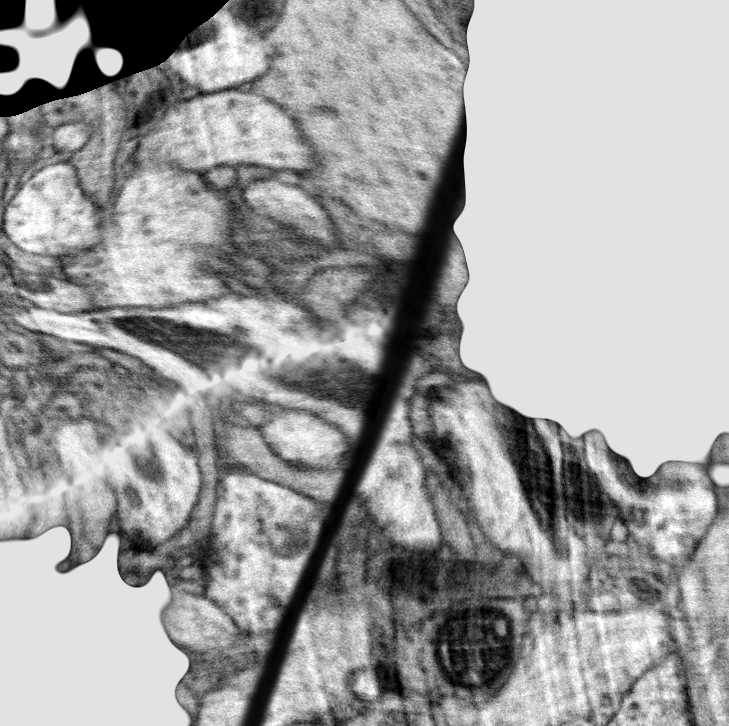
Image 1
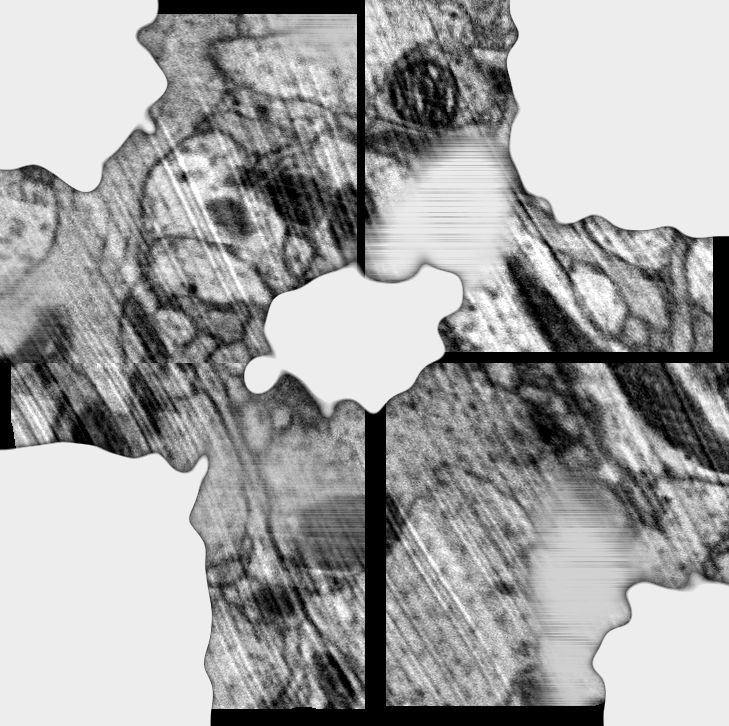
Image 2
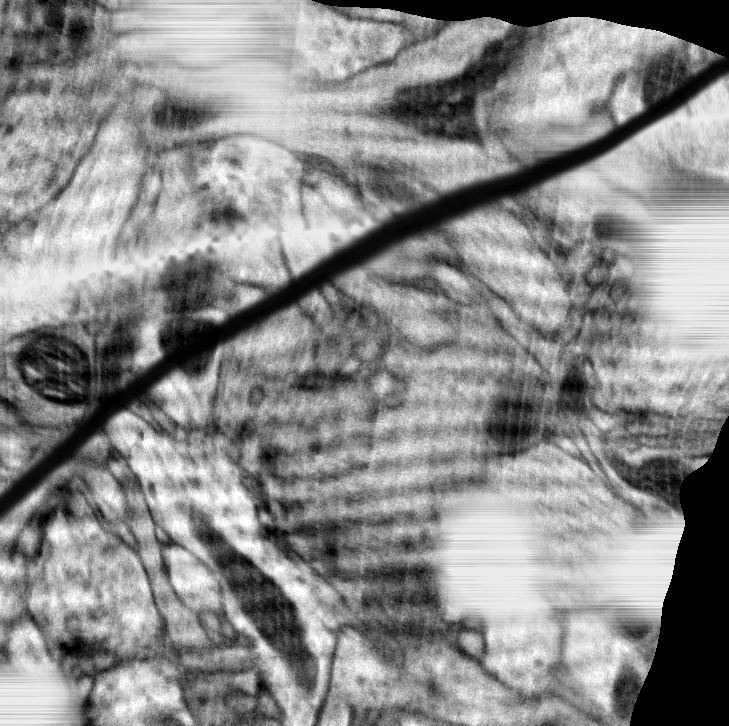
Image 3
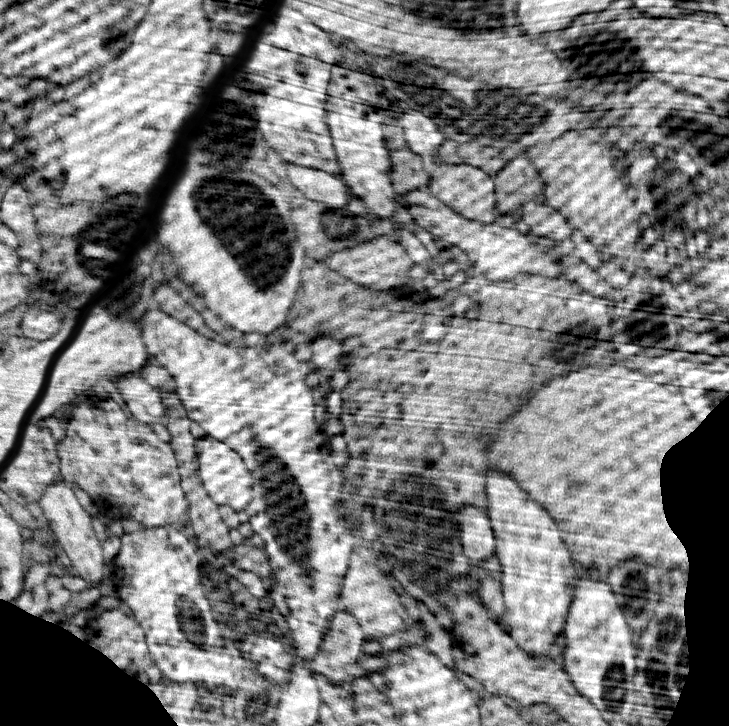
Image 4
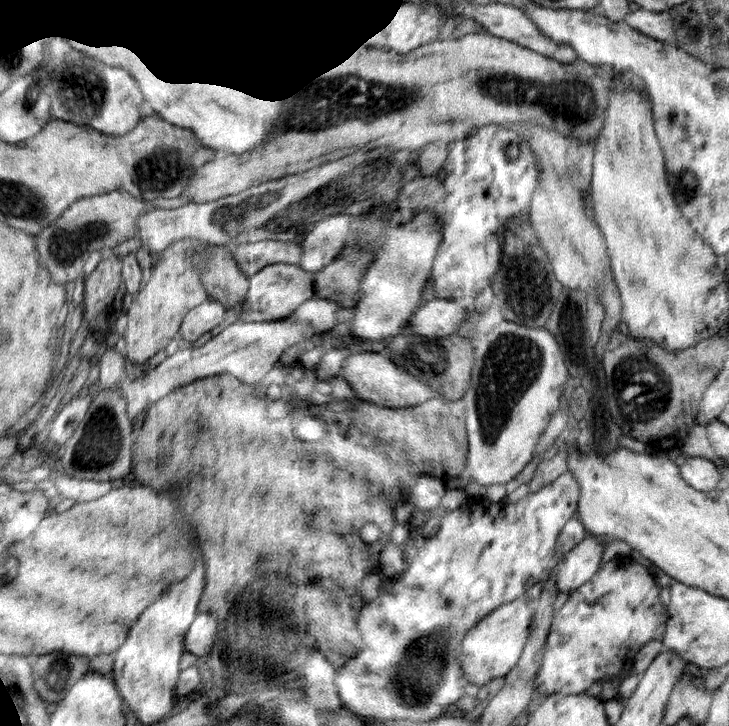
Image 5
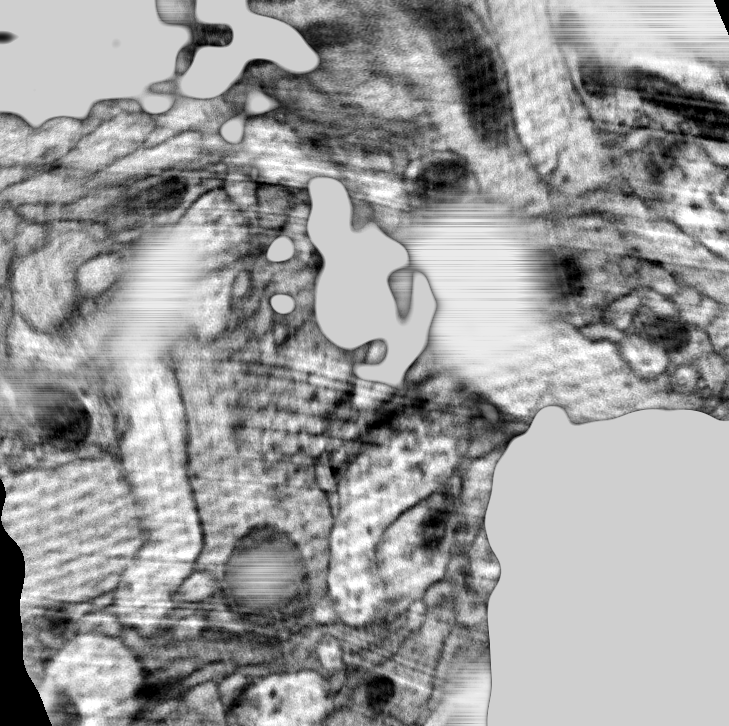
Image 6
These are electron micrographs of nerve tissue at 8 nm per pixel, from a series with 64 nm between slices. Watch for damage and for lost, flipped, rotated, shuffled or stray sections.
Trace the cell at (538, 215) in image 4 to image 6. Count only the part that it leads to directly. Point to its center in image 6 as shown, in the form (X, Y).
(93, 277)

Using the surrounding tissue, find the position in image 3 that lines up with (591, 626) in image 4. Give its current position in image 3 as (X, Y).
(590, 654)

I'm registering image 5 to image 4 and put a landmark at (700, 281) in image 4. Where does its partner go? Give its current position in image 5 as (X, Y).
(63, 383)

